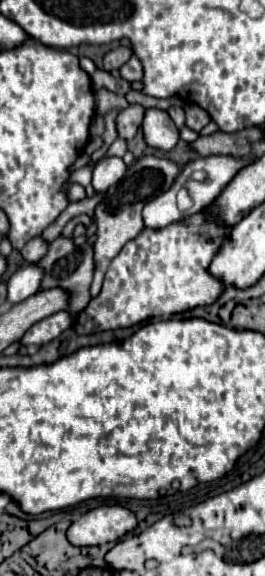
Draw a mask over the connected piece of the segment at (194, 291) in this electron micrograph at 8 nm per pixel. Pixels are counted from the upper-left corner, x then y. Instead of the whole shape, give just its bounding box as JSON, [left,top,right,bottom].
[75,212,229,336]

